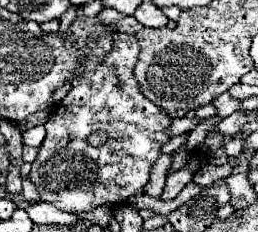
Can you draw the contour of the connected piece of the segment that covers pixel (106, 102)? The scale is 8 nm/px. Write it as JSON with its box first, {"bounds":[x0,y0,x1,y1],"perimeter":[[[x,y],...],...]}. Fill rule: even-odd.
{"bounds":[29,33,171,213],"perimeter":[[[115,33],[113,39],[113,49],[105,55],[105,61],[99,65],[95,61],[87,61],[85,73],[71,81],[71,91],[53,107],[53,117],[45,123],[47,137],[39,147],[39,155],[33,161],[29,175],[31,183],[35,183],[39,189],[41,201],[47,201],[67,213],[91,211],[105,203],[123,205],[129,197],[141,195],[145,183],[149,181],[149,169],[161,155],[161,145],[169,141],[165,129],[171,125],[171,117],[143,97],[139,83],[133,77],[133,67],[139,57],[137,39],[125,33]],[[93,131],[105,131],[107,141],[99,147],[91,147],[87,137]]]}

